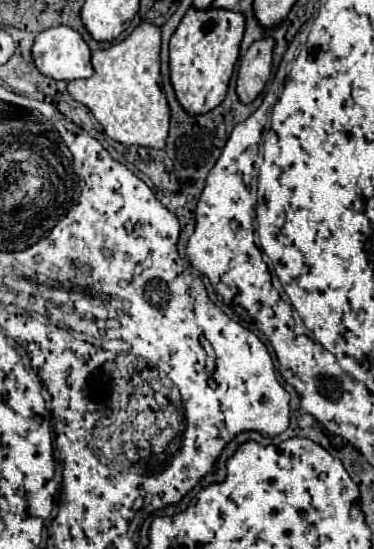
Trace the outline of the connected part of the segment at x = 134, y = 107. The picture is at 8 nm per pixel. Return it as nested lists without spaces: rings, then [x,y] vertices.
[[[142,22],[130,36],[110,48],[92,54],[94,74],[86,80],[68,82],[74,100],[86,104],[104,132],[122,144],[164,148],[170,128],[170,106],[160,88],[160,28]]]

